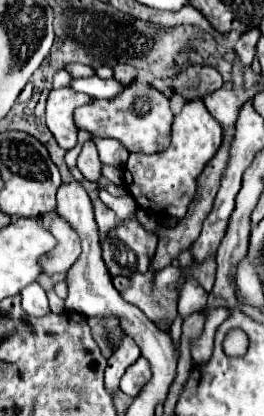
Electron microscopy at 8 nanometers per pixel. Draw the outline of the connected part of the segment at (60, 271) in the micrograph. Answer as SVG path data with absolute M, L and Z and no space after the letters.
M54 216L50 234L56 238L58 244L54 250L50 250L50 254L44 254L38 264L42 266L42 274L48 278L64 276L80 256L80 242L70 224L60 216Z

